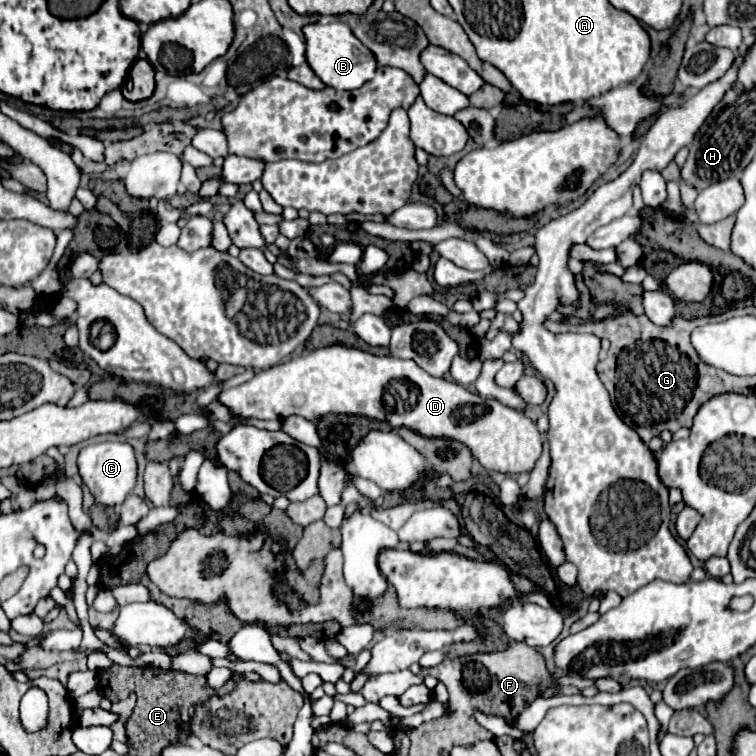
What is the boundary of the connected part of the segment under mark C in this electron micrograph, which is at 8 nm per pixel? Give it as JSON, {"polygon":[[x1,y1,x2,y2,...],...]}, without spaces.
{"polygon":[[98,442,80,450,78,472,98,504,120,506,136,484,136,458,128,442]]}

